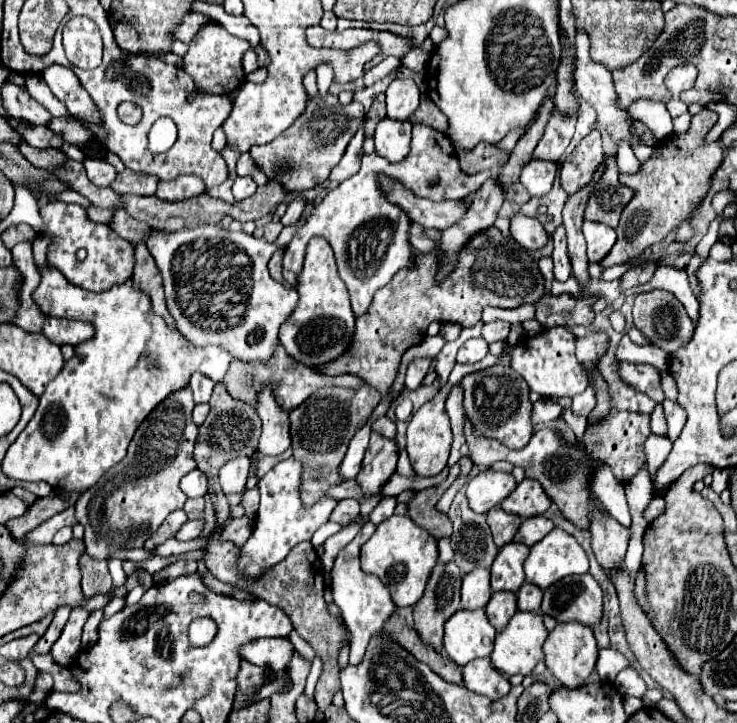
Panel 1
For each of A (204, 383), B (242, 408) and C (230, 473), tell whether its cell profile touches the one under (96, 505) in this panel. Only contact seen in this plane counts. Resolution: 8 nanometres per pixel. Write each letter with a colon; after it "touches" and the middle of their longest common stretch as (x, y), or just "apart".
A: touches (191, 393)
B: touches (193, 447)
C: apart

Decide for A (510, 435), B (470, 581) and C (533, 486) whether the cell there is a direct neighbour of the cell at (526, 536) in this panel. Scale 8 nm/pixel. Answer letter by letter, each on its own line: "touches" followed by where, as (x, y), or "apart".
A: apart
B: apart
C: touches (532, 516)

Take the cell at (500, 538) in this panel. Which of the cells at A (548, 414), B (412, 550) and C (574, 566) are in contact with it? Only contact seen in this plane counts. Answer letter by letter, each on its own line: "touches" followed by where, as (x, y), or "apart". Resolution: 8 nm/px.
A: apart
B: apart
C: apart

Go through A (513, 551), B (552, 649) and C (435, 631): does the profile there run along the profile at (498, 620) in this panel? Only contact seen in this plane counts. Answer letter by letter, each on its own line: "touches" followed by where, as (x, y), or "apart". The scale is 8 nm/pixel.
A: touches (505, 590)
B: apart
C: apart

